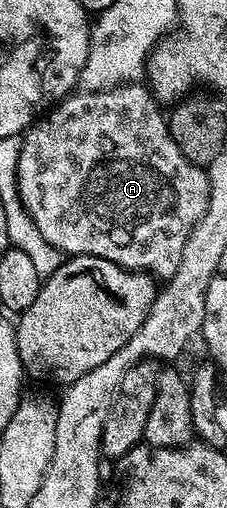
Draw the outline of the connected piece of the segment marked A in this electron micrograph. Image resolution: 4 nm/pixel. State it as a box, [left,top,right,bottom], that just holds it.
[16,82,208,282]

